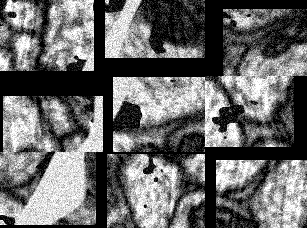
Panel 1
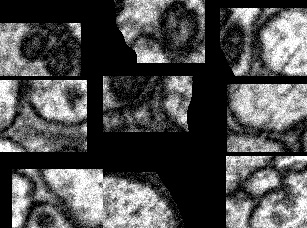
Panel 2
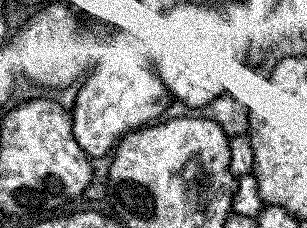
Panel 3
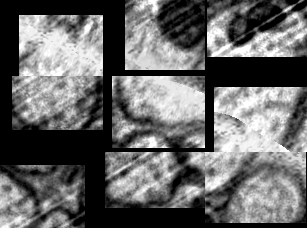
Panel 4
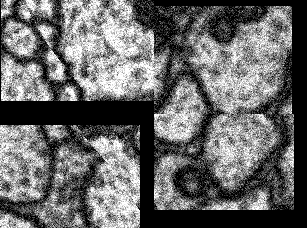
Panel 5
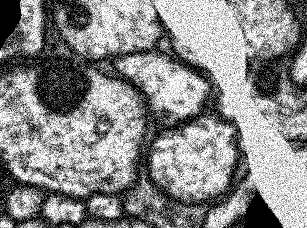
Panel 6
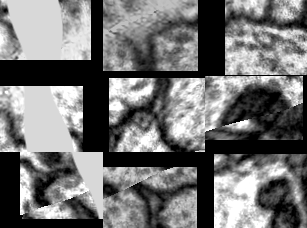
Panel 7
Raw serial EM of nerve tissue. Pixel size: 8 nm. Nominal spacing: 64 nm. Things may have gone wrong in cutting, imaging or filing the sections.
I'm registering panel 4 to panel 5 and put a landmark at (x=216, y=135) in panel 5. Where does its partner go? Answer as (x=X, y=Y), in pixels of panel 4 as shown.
(x=242, y=193)

